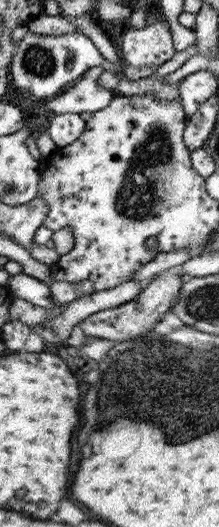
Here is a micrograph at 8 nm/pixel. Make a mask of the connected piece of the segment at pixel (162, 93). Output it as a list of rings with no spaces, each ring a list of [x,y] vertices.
[[[192,43],[183,51],[175,52],[173,57],[157,67],[155,72],[149,76],[141,78],[121,78],[116,84],[118,95],[128,96],[145,96],[146,94],[156,96],[159,100],[165,102],[177,102],[178,90],[175,86],[167,84],[163,77],[172,71],[175,71],[191,55],[197,54],[195,43]]]

